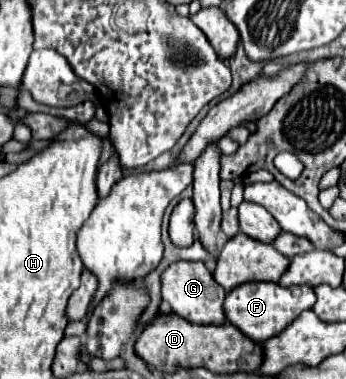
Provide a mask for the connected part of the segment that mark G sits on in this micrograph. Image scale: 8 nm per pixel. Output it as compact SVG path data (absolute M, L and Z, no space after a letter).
M176 261L172 263L160 277L160 291L162 291L162 299L172 307L172 311L180 317L184 317L186 321L194 321L194 323L208 323L208 325L220 325L224 323L224 297L226 291L214 281L212 273L204 267L202 261Z

